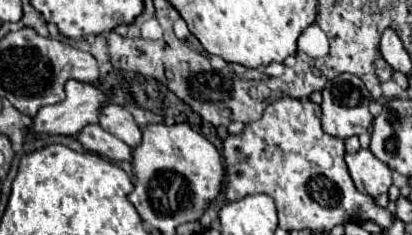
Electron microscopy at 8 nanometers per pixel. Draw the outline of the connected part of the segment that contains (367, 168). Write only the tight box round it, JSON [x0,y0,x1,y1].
[345,148,393,198]

